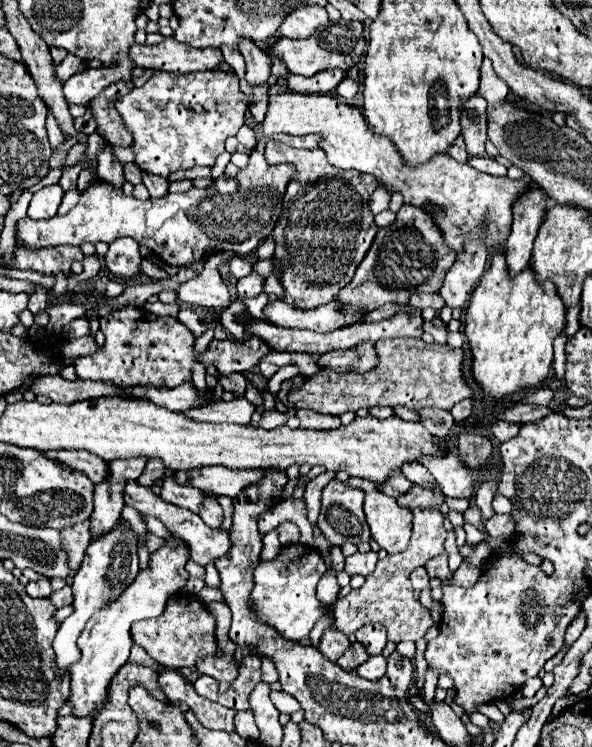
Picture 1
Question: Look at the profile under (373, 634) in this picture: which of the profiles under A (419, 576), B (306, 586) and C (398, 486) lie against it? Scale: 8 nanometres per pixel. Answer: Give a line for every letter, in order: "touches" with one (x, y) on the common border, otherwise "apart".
A: apart
B: apart
C: apart

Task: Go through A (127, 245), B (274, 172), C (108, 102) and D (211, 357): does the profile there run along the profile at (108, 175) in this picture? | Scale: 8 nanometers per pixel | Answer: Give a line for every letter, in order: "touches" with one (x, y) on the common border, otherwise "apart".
A: apart
B: touches (108, 182)
C: touches (109, 143)
D: apart

